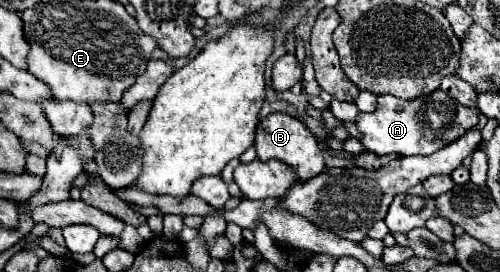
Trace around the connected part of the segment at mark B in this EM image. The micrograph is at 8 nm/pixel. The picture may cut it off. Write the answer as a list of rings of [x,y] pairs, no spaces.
[[[272,114],[272,116],[266,116],[258,128],[256,128],[256,152],[258,156],[268,156],[268,158],[276,158],[284,164],[288,164],[294,174],[298,176],[298,180],[306,182],[314,176],[318,176],[326,164],[324,164],[324,154],[316,142],[316,138],[312,136],[312,132],[296,118],[288,116],[288,114]]]

